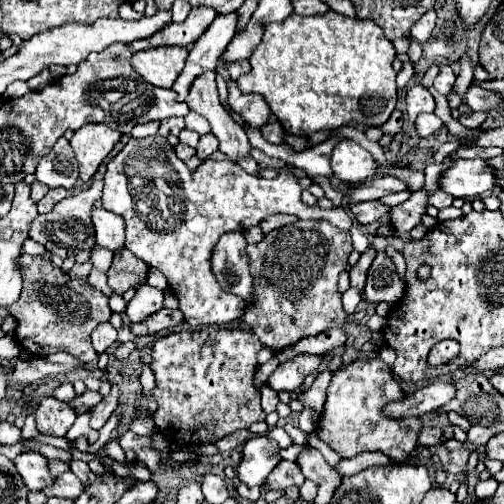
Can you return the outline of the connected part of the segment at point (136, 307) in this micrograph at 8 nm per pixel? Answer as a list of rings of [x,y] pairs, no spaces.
[[[142,283],[136,291],[136,295],[132,297],[132,301],[128,303],[126,307],[126,315],[132,323],[136,321],[142,321],[146,319],[148,315],[160,311],[164,307],[164,291],[148,285],[148,283]]]

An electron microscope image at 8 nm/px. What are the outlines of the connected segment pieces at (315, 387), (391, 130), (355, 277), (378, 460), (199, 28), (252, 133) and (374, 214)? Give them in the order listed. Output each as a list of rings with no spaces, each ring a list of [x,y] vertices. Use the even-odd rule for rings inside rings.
[[[324,371],[316,377],[316,381],[312,383],[312,387],[304,393],[298,395],[298,401],[306,407],[306,409],[312,409],[314,413],[322,413],[322,407],[326,403],[326,389],[328,389],[328,383],[330,383],[330,377],[332,377],[332,371]]]
[[[394,111],[394,115],[390,115],[390,119],[380,127],[382,129],[382,133],[384,135],[390,135],[390,137],[394,137],[396,133],[400,133],[400,129],[402,129],[402,123],[404,123],[404,119],[402,119],[402,113],[400,111]]]
[[[368,247],[368,249],[360,255],[358,263],[350,269],[350,281],[352,281],[352,287],[358,287],[360,293],[362,293],[364,281],[366,281],[366,271],[368,271],[368,267],[370,267],[374,255],[376,255],[376,249],[374,249],[374,247]]]
[[[362,453],[362,455],[356,455],[354,459],[342,459],[336,469],[338,469],[342,475],[350,477],[350,475],[356,475],[358,471],[362,471],[362,469],[368,467],[368,465],[388,465],[388,467],[392,467],[394,461],[392,461],[392,459],[386,459],[386,455]]]
[[[198,7],[192,9],[188,19],[182,23],[168,23],[162,31],[158,31],[156,35],[152,35],[150,39],[140,39],[132,43],[134,51],[144,51],[148,47],[160,47],[160,45],[182,45],[182,47],[190,47],[192,43],[196,43],[200,39],[200,35],[206,31],[206,27],[210,27],[212,19],[218,13],[210,7]]]
[[[246,121],[242,125],[242,129],[246,131],[246,135],[250,139],[250,145],[256,147],[256,149],[260,149],[262,153],[266,153],[270,157],[278,157],[278,159],[286,161],[288,165],[300,167],[310,177],[324,175],[324,177],[330,177],[330,181],[338,181],[338,179],[334,179],[332,169],[330,169],[330,153],[332,153],[334,145],[340,139],[328,139],[328,141],[322,141],[320,145],[314,145],[314,147],[310,147],[306,151],[294,151],[292,147],[286,147],[286,143],[282,143],[282,145],[268,143],[262,137],[262,133],[256,127],[250,127],[250,123],[246,123]]]
[[[364,201],[364,203],[356,203],[356,205],[348,205],[348,209],[358,223],[372,223],[388,211],[386,205],[376,203],[376,201]]]

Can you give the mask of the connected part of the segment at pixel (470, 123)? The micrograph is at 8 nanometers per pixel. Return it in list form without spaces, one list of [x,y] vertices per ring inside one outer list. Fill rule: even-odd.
[[[474,111],[470,115],[461,115],[459,117],[459,122],[468,128],[475,129],[479,127],[480,124],[483,123],[486,118],[487,112]]]

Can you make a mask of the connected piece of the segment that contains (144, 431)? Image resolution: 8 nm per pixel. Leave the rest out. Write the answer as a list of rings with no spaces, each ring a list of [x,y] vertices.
[[[134,419],[134,421],[130,423],[130,431],[134,431],[136,435],[148,437],[148,435],[152,435],[156,429],[154,429],[152,419]]]

